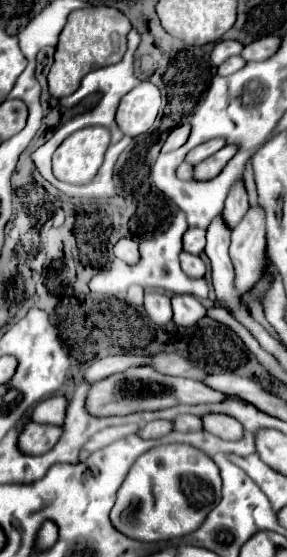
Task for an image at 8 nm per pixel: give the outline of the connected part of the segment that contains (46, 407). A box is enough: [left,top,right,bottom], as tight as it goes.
[32,396,66,426]

